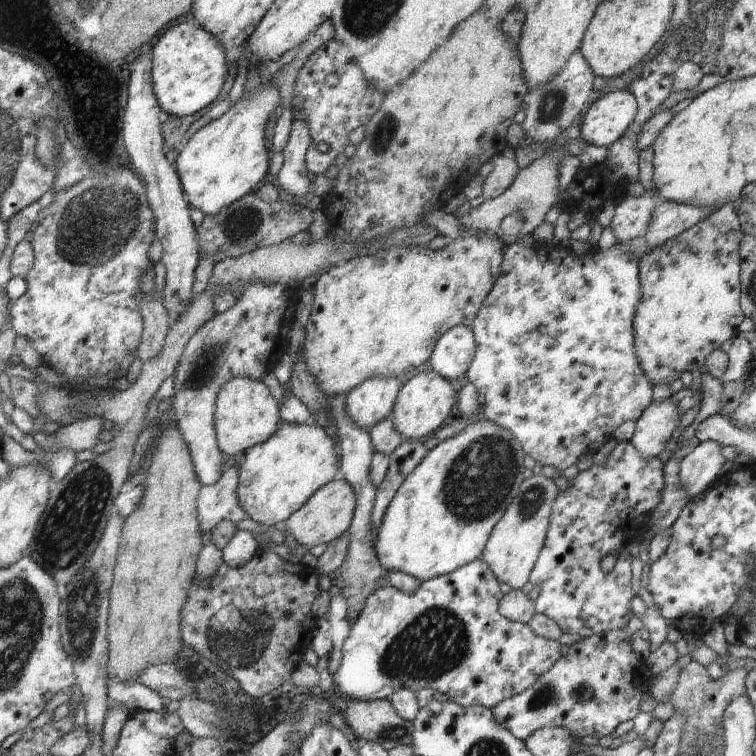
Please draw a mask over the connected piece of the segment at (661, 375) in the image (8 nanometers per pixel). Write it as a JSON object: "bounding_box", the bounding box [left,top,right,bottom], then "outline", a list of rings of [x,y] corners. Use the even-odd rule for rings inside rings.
{"bounding_box":[633,196,745,384],"outline":[[[745,196],[724,204],[722,208],[709,214],[704,221],[683,231],[676,239],[668,240],[650,252],[640,261],[640,286],[642,300],[636,308],[633,320],[634,348],[638,364],[648,376],[648,380],[659,384],[672,384],[680,379],[684,372],[696,375],[705,367],[708,354],[721,349],[722,343],[739,333],[739,325],[744,320],[741,308],[742,288],[740,283],[741,257],[739,245],[742,242],[740,222],[737,211]]]}

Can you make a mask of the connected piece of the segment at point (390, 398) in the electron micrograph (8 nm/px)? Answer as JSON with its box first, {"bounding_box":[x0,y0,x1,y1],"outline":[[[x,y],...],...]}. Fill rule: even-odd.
{"bounding_box":[346,376,402,429],"outline":[[[372,376],[346,396],[346,414],[360,428],[370,429],[391,416],[402,383],[396,377]]]}

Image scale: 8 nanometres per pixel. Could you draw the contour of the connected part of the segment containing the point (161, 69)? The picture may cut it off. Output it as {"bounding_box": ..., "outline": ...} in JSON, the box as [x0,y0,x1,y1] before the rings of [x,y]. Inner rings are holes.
{"bounding_box":[151,21,234,118],"outline":[[[190,21],[170,28],[151,50],[152,81],[158,106],[174,118],[197,114],[211,106],[234,67],[226,63],[222,42]]]}

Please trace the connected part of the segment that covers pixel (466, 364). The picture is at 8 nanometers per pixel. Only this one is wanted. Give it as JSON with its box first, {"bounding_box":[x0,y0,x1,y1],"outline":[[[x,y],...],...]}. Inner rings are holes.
{"bounding_box":[430,326,476,383],"outline":[[[454,326],[436,342],[430,356],[430,366],[436,374],[451,383],[466,375],[475,354],[476,342],[472,328]]]}

